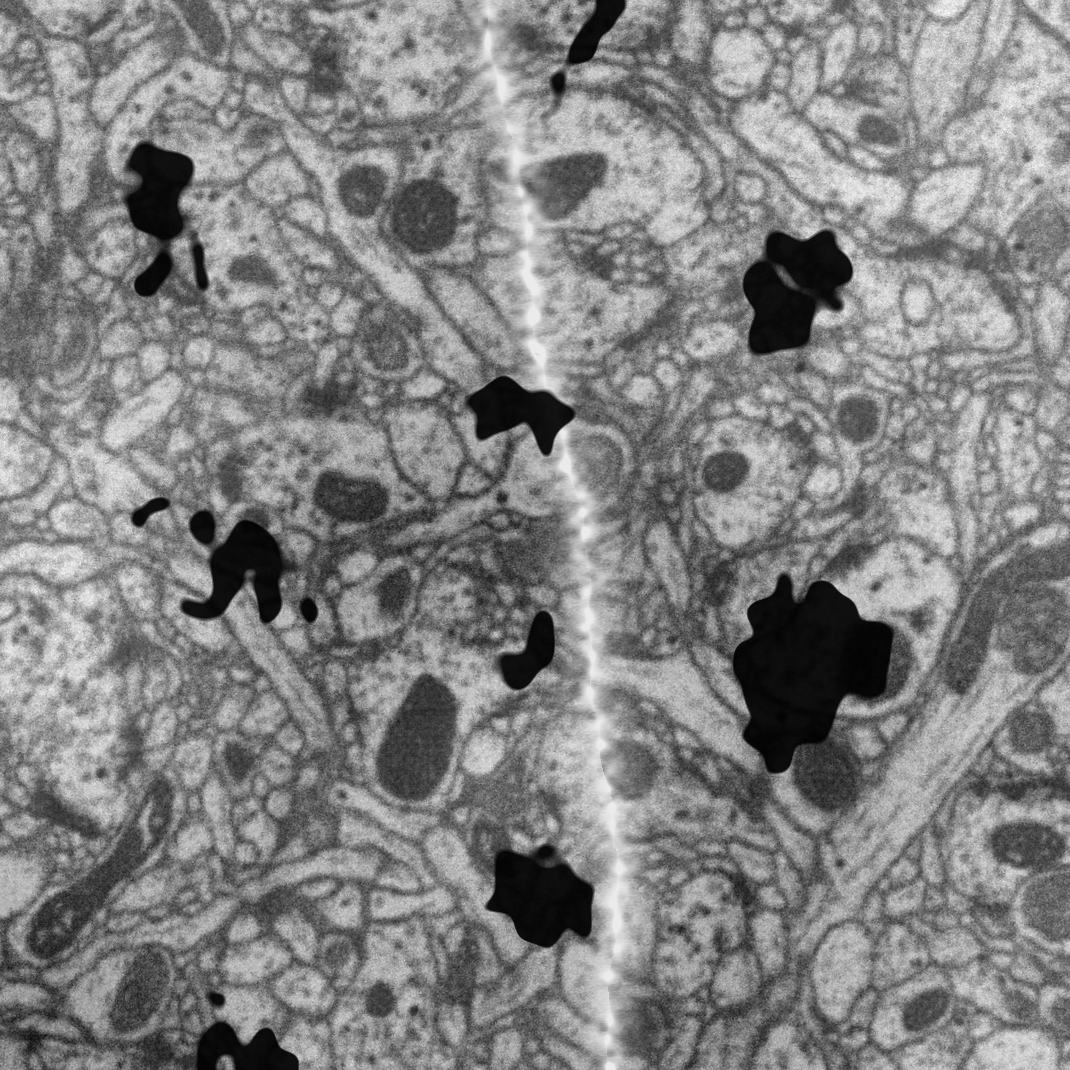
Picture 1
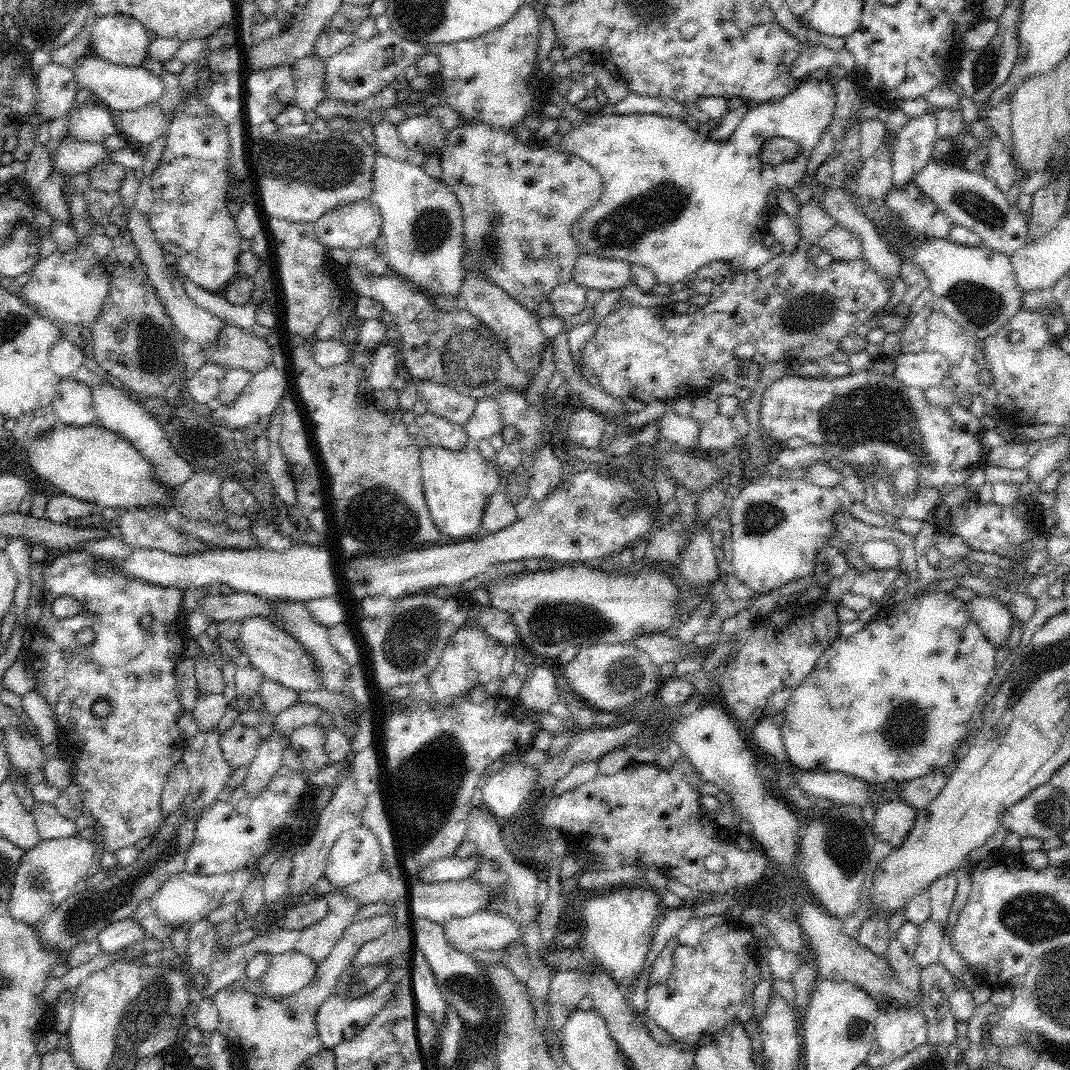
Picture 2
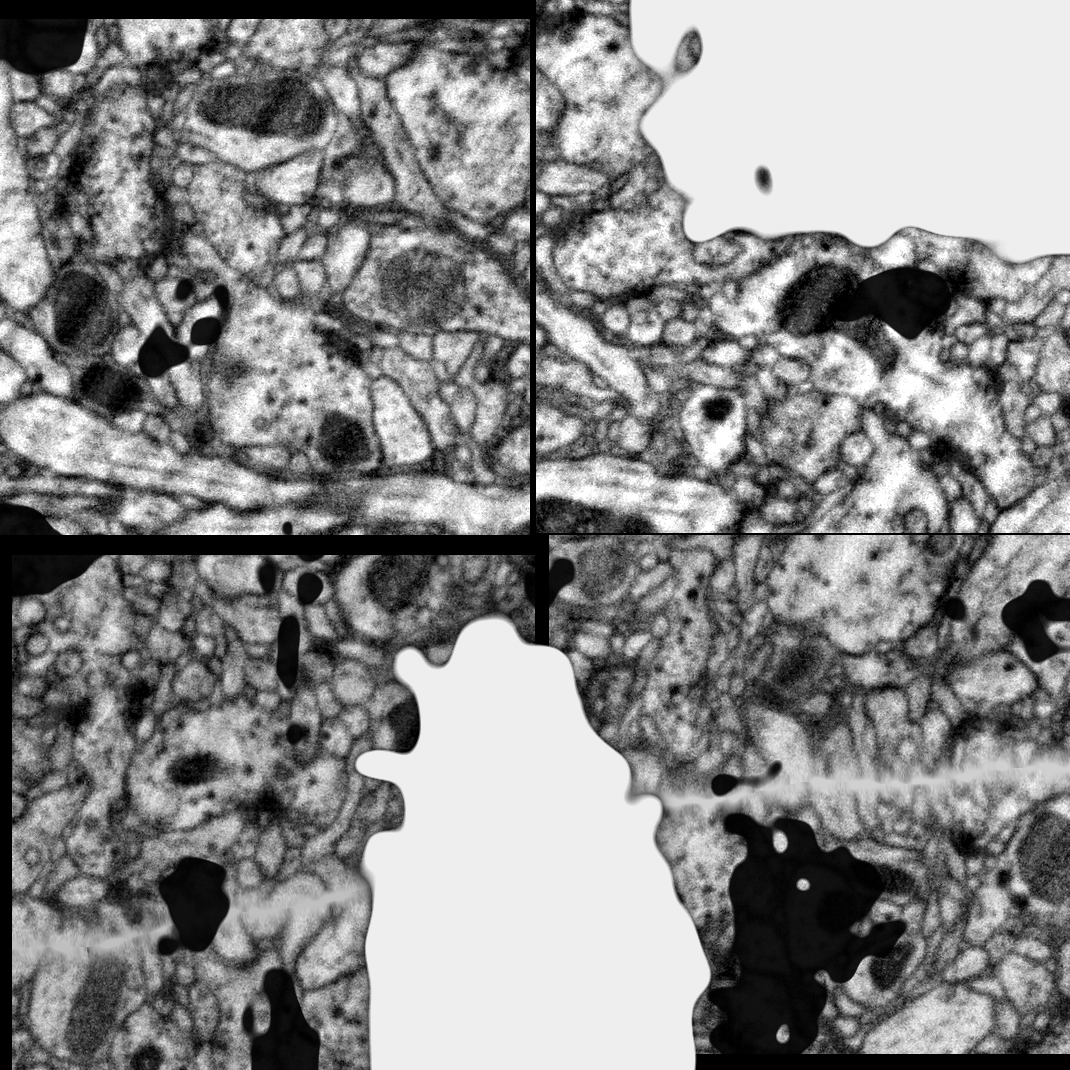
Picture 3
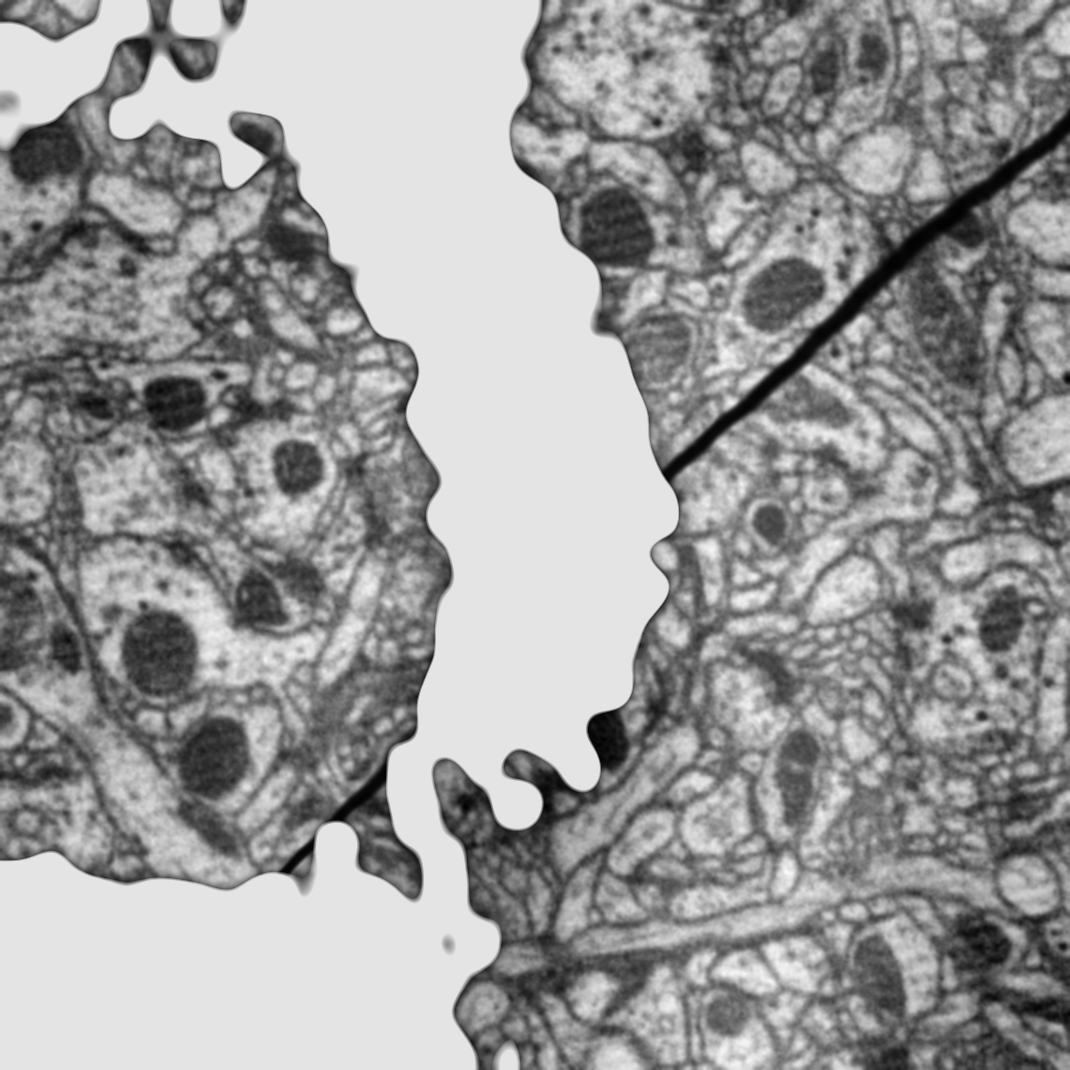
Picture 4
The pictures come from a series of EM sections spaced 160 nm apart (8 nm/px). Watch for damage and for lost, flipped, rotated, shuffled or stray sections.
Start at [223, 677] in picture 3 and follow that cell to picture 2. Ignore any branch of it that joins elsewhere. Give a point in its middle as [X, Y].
[268, 758]

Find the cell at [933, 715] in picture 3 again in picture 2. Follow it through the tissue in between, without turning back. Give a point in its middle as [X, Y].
[942, 895]

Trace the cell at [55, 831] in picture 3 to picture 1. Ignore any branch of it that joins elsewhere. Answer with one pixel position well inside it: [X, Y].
[11, 880]

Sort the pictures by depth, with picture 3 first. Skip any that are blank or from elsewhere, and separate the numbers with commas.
3, 2, 1, 4

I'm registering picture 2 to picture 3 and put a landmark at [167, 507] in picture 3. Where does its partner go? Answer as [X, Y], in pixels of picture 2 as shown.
[237, 555]

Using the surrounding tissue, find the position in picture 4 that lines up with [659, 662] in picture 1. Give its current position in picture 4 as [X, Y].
[385, 660]

